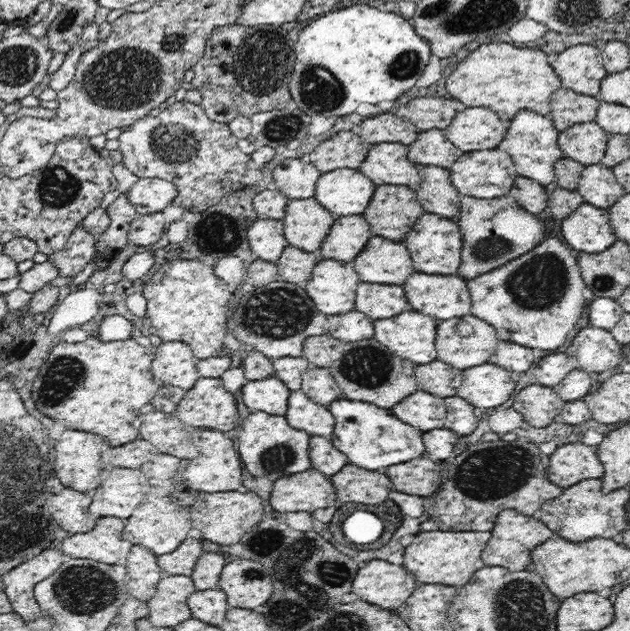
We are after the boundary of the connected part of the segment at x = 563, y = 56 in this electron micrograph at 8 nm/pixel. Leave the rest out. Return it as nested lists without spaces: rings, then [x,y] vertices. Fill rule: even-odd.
[[[578,44],[566,48],[558,53],[556,61],[551,66],[560,76],[562,87],[586,96],[598,97],[602,80],[608,74],[603,66],[603,55],[597,47],[590,44]]]

